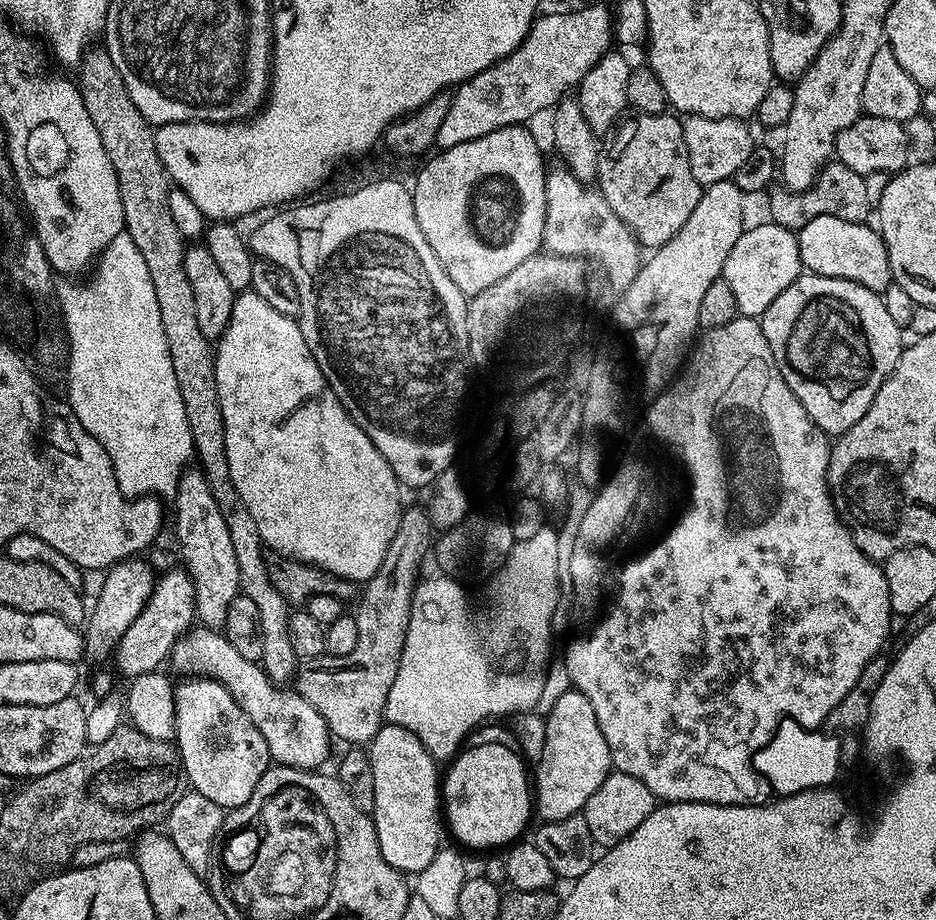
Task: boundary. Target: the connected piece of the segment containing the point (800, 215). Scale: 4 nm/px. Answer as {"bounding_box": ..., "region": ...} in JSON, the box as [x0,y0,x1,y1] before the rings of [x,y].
{"bounding_box":[771,160,873,230],"region":[[[837,160],[829,161],[825,165],[824,171],[816,177],[815,183],[803,192],[797,194],[791,190],[781,190],[772,196],[772,216],[771,223],[781,224],[783,228],[799,230],[819,216],[833,216],[842,218],[846,222],[855,224],[867,221],[868,212],[873,211],[870,199],[867,198],[867,182],[865,177],[845,164]]]}

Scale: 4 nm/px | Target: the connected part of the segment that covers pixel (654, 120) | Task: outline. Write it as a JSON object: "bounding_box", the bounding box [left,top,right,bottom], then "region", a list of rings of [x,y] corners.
{"bounding_box":[598,114,702,250],"region":[[[636,114],[633,120],[625,119],[615,129],[612,145],[601,155],[598,169],[600,195],[625,229],[631,235],[633,232],[648,250],[661,248],[682,230],[686,218],[698,206],[702,191],[690,170],[682,123],[670,115]]]}

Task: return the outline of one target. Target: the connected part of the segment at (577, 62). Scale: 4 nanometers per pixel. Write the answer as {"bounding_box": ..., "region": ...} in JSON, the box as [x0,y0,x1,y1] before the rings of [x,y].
{"bounding_box":[434,4,614,149],"region":[[[592,4],[589,8],[580,8],[577,12],[552,12],[549,16],[537,15],[532,21],[528,36],[510,55],[496,64],[491,64],[476,76],[471,76],[451,93],[452,101],[446,118],[442,118],[442,126],[438,126],[438,134],[434,141],[437,149],[462,146],[462,142],[470,142],[474,138],[482,138],[482,134],[490,134],[499,128],[508,128],[512,124],[523,125],[524,120],[536,116],[539,112],[547,113],[555,109],[568,92],[582,82],[585,74],[610,51],[614,44],[614,16],[600,4]]]}

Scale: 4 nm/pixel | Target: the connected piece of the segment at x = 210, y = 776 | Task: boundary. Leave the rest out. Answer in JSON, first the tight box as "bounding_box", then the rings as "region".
{"bounding_box":[174,678,270,810],"region":[[[196,678],[193,684],[184,684],[175,689],[176,694],[176,735],[174,747],[180,754],[180,763],[184,765],[184,775],[191,791],[210,798],[210,802],[218,802],[218,806],[231,810],[250,802],[250,794],[254,794],[254,786],[258,786],[258,778],[266,774],[270,766],[270,757],[266,738],[246,718],[242,706],[234,702],[230,690],[223,688],[216,680]]]}

